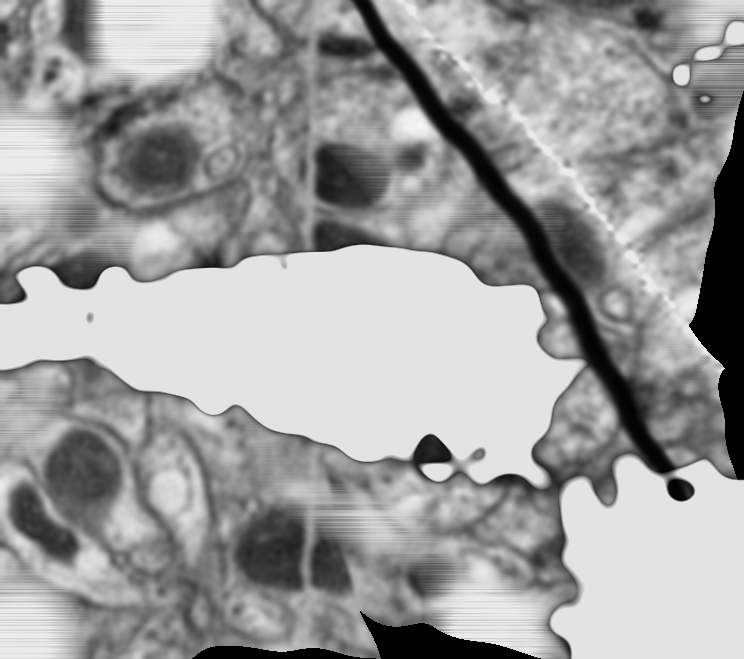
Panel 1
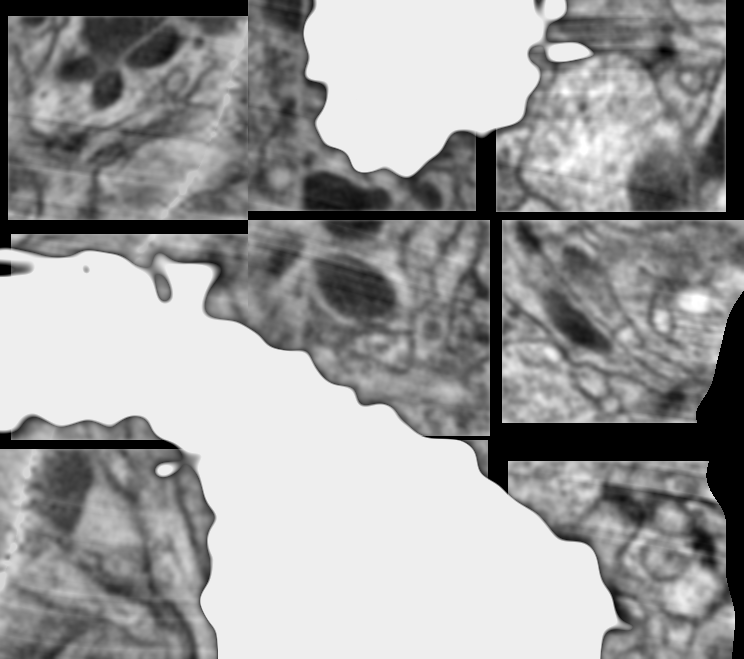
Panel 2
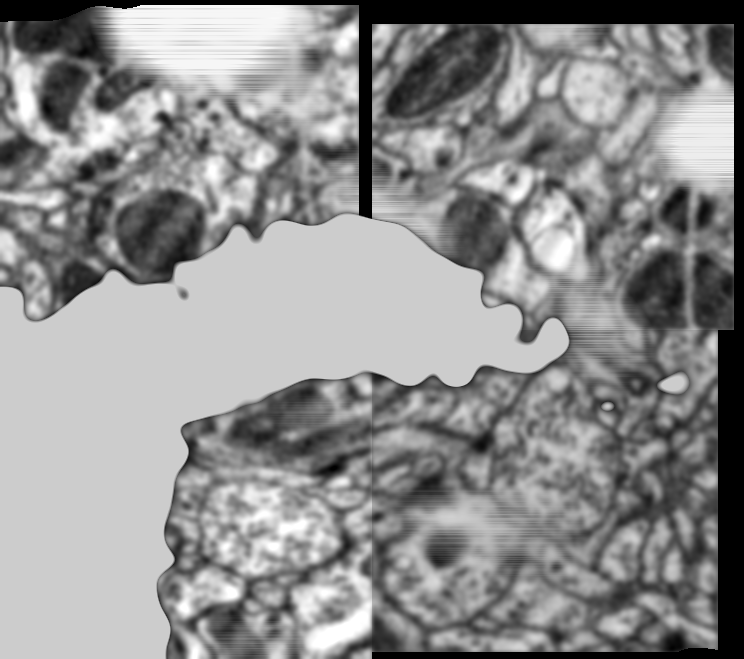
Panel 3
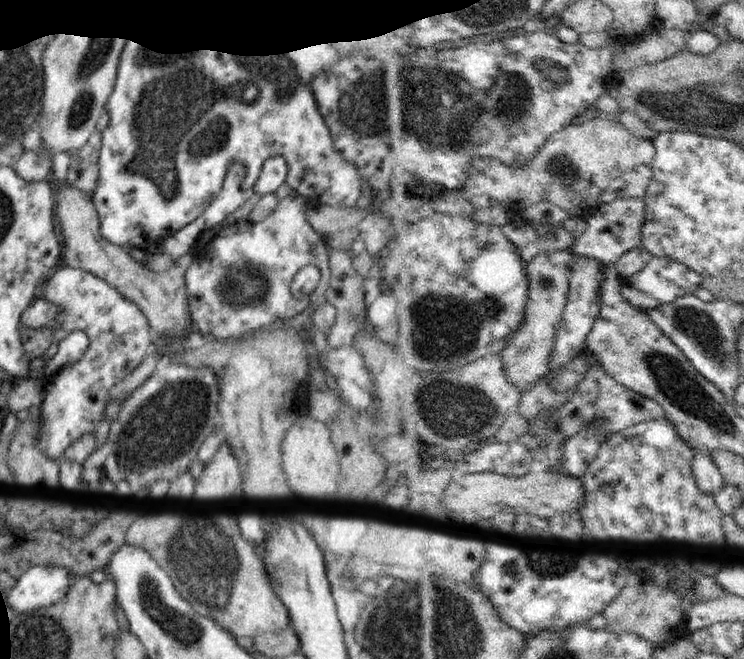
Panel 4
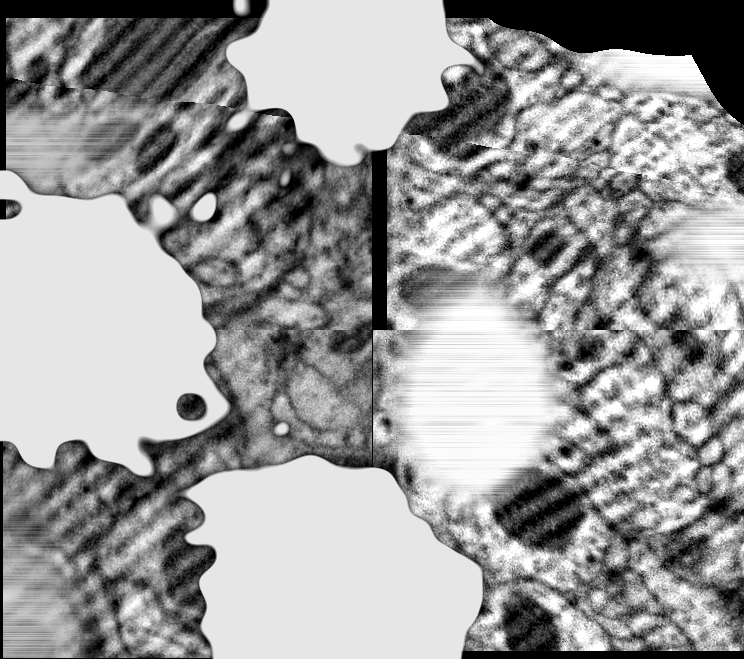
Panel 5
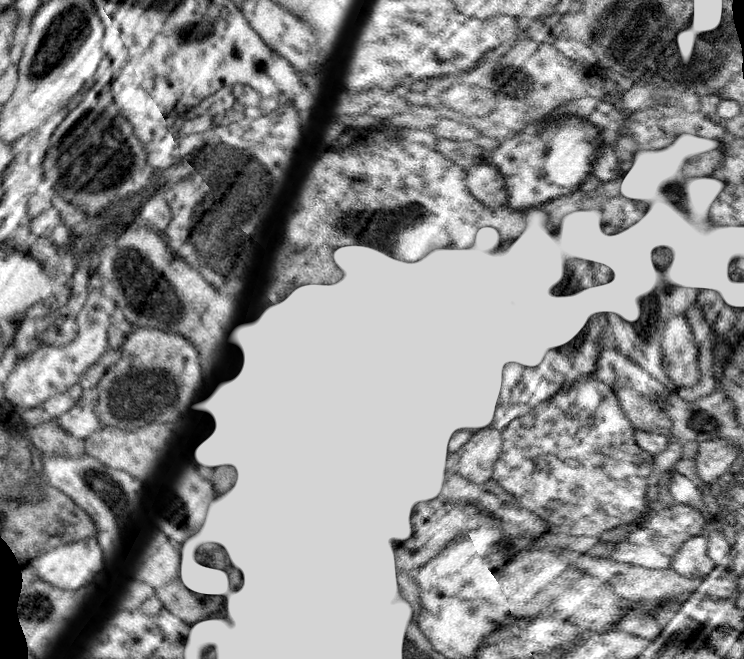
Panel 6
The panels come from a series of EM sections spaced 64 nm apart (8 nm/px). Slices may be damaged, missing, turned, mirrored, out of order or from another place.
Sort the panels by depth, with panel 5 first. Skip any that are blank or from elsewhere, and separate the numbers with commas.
5, 2, 4, 1, 3, 6

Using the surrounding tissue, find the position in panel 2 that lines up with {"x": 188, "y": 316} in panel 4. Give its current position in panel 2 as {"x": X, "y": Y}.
{"x": 84, "y": 206}

